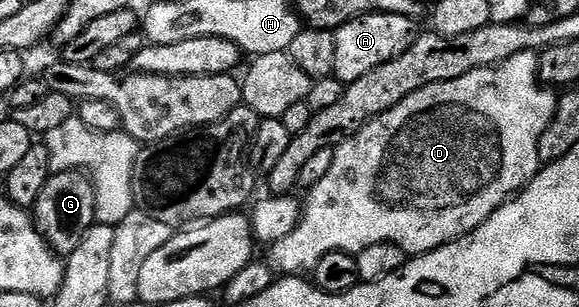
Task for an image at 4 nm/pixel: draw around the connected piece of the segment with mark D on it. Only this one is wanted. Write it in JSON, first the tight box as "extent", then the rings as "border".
{"extent":[270,51,556,275],"border":[[[535,51],[513,55],[499,65],[492,65],[490,69],[475,69],[469,75],[461,75],[461,79],[449,79],[419,89],[401,103],[397,103],[397,107],[368,121],[350,137],[346,137],[340,145],[334,146],[333,167],[329,167],[325,179],[321,179],[321,183],[317,183],[306,194],[307,205],[305,201],[299,214],[299,222],[293,227],[293,231],[289,231],[289,235],[285,235],[285,239],[281,239],[276,245],[270,246],[270,264],[283,275],[307,275],[315,270],[317,263],[321,263],[325,255],[333,251],[358,255],[373,243],[393,243],[409,255],[418,255],[469,235],[474,229],[481,227],[481,223],[485,223],[485,219],[489,219],[493,211],[497,211],[506,201],[520,193],[539,174],[539,140],[545,127],[549,127],[553,119],[556,100],[556,90],[544,85],[539,79],[539,53]]]}

